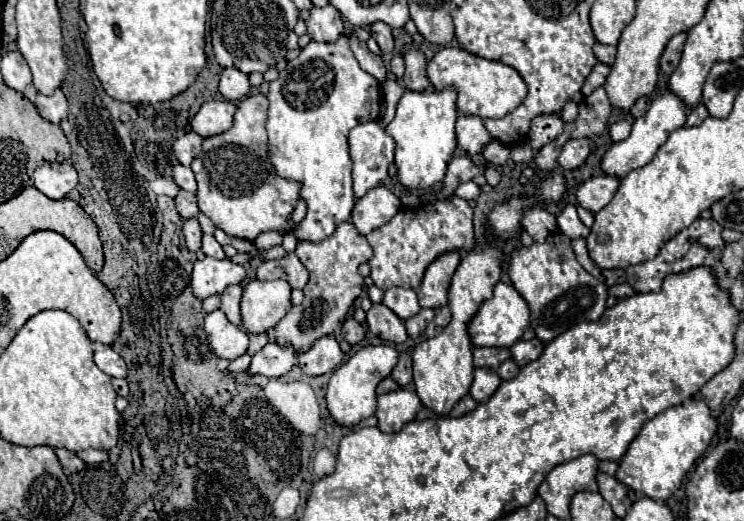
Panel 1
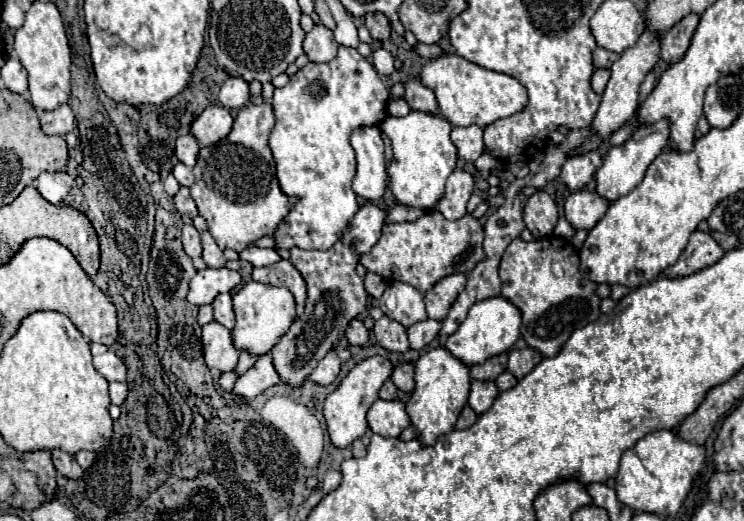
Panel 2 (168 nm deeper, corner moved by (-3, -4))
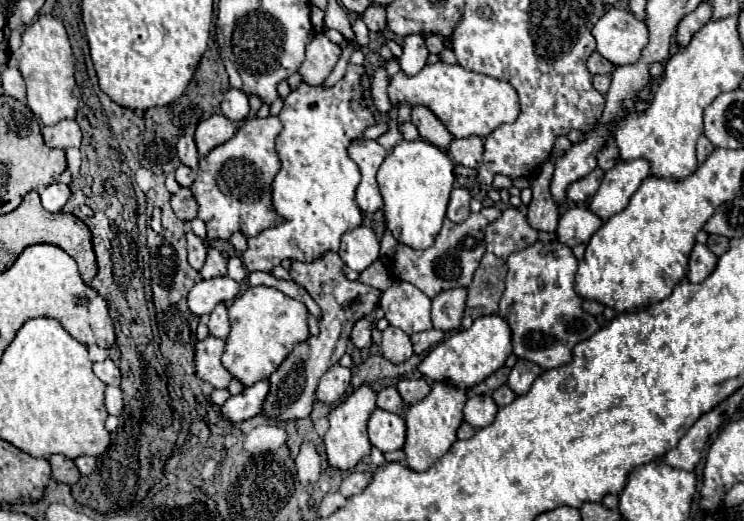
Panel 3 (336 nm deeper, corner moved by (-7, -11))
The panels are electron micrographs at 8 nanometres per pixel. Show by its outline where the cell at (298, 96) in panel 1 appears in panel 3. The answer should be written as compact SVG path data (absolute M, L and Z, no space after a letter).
M348 63L346 75L332 87L312 87L308 83L300 83L290 95L284 99L284 107L280 111L280 121L284 125L282 133L276 137L276 151L282 163L274 183L272 183L272 203L276 213L284 219L280 225L264 229L258 237L248 239L248 249L242 253L242 263L248 271L266 271L270 273L274 265L280 265L282 259L298 259L298 261L312 261L322 257L326 251L338 251L340 237L358 227L362 223L362 211L354 199L354 191L360 183L360 169L348 157L348 145L354 139L360 139L364 129L374 125L374 113L368 105L362 105L364 87L362 87L362 65Z

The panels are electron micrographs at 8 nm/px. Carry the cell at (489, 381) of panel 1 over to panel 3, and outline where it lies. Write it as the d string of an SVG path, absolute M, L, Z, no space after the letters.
M474 395L464 405L464 419L472 427L482 429L494 421L496 411L498 411L498 407L490 395Z

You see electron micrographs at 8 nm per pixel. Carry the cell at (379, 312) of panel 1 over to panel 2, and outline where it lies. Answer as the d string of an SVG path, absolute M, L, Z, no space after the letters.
M382 316L380 320L376 320L374 336L378 344L388 352L406 352L410 348L406 328L388 316Z

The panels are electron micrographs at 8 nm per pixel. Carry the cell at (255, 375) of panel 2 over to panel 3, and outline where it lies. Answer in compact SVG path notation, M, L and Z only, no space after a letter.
M260 379L252 387L244 387L242 393L230 397L222 405L222 413L232 421L232 423L242 423L244 419L250 419L262 411L264 399L270 391L268 379Z

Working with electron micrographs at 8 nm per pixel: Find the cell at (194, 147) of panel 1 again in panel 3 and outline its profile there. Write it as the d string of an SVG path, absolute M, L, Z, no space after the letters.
M186 135L180 137L176 149L178 149L180 161L182 161L186 167L190 167L192 171L198 171L198 149L196 149L194 139L192 139L192 137L186 137Z

